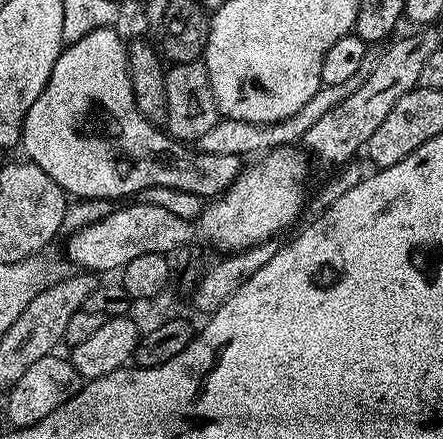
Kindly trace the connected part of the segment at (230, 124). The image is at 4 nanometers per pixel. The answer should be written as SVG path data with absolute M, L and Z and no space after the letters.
M365 53L363 64L359 64L359 72L355 72L355 76L351 76L351 80L346 80L343 84L321 86L315 92L315 96L311 96L311 100L307 100L307 104L303 104L303 108L299 108L299 112L295 112L293 116L287 116L287 120L282 122L258 124L247 120L218 117L215 125L205 135L199 136L199 140L195 143L196 153L211 152L225 160L231 160L231 158L241 158L244 154L254 153L253 155L256 155L258 152L274 150L278 146L300 143L304 139L305 133L311 128L311 124L315 124L331 108L335 108L335 104L339 104L339 100L345 100L347 96L351 96L351 92L355 92L355 88L359 88L359 84L363 84L363 80L367 80L367 76L371 76L374 61L372 53Z

